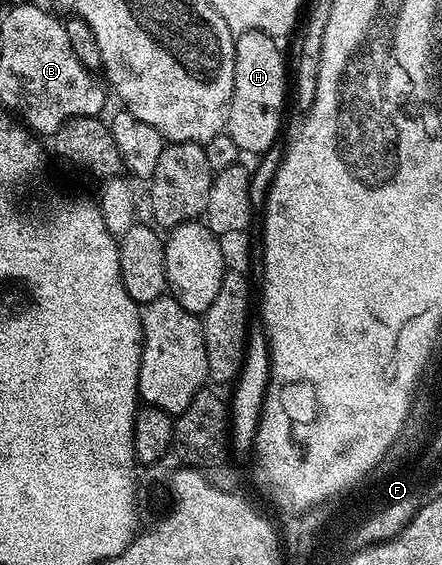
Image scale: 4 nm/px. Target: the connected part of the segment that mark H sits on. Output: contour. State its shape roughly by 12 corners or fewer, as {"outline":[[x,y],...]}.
{"outline":[[276,38],[235,39],[225,131],[246,156],[273,147],[287,55]]}

